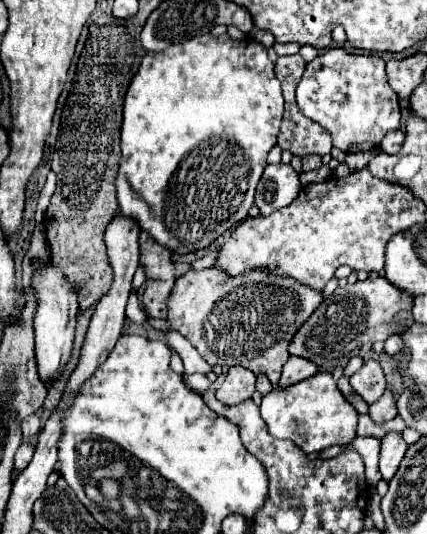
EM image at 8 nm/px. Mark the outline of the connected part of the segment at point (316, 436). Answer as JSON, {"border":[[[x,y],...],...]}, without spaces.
{"border":[[[322,371],[290,385],[288,389],[274,389],[272,393],[268,393],[262,399],[260,415],[272,437],[290,439],[304,453],[318,453],[332,445],[348,445],[356,437],[356,409],[340,393],[332,375]]]}

